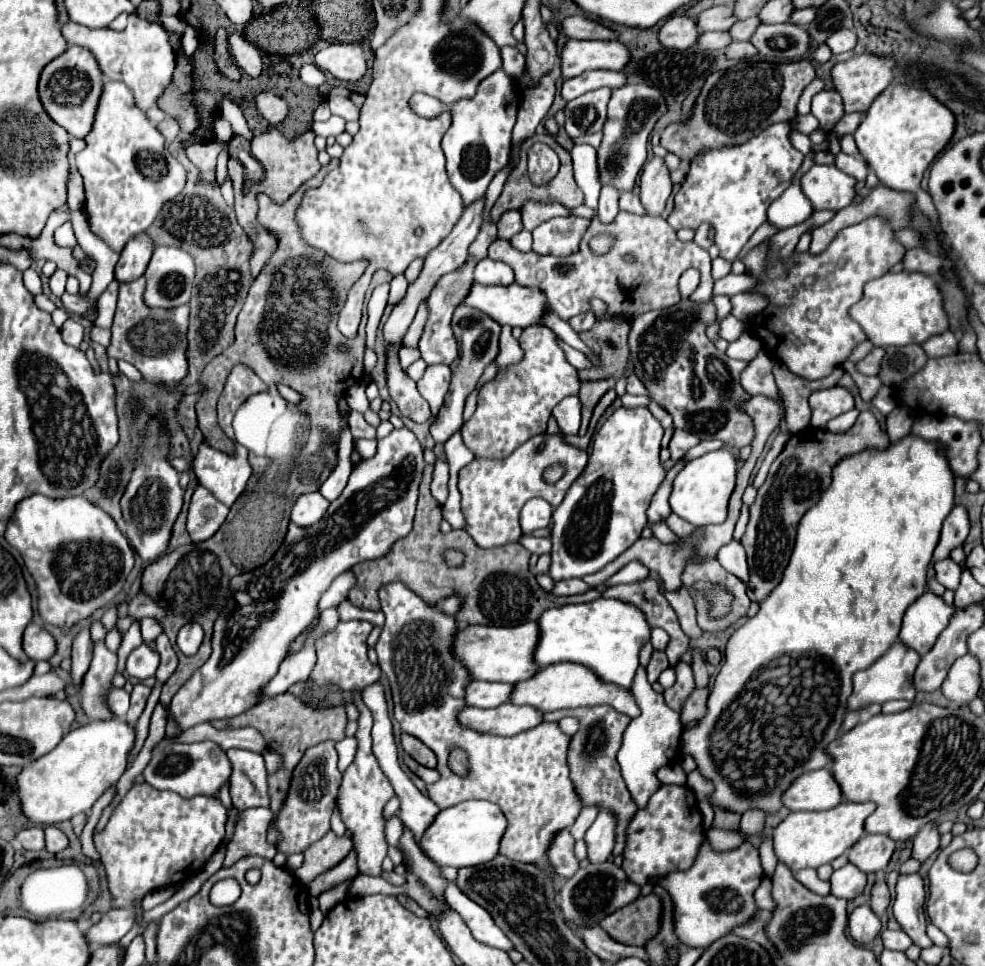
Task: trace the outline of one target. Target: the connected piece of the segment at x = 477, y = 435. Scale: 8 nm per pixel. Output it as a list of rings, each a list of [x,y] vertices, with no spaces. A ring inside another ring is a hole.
[[[547,326],[525,328],[519,338],[523,360],[499,370],[493,380],[479,386],[477,410],[461,428],[463,444],[475,452],[477,458],[505,458],[529,438],[545,434],[551,410],[563,398],[579,394],[579,372],[567,362],[557,340],[557,334]]]

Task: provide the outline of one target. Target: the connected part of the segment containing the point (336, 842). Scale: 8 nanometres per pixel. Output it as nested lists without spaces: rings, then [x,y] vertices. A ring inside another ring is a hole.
[[[329,830],[319,842],[313,842],[305,852],[305,862],[303,862],[303,870],[295,870],[295,876],[309,884],[311,880],[315,880],[315,876],[319,876],[321,872],[333,868],[335,864],[339,864],[349,852],[353,850],[353,840],[351,836],[337,836],[333,830]]]

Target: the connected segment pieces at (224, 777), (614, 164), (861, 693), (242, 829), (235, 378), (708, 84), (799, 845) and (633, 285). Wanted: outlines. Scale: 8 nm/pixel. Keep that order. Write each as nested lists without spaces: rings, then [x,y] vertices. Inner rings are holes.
[[[193,742],[193,744],[171,744],[163,750],[153,752],[151,762],[147,764],[143,778],[157,790],[173,790],[183,798],[193,796],[211,796],[215,798],[223,784],[229,782],[231,762],[217,744],[213,742]]]
[[[627,84],[613,90],[609,100],[609,114],[603,126],[603,142],[597,150],[599,154],[599,174],[601,184],[611,184],[615,188],[631,190],[641,166],[647,158],[647,138],[655,122],[667,112],[667,100],[661,90],[649,84]]]
[[[903,642],[893,644],[875,664],[865,670],[853,674],[853,694],[849,698],[849,710],[863,710],[871,702],[887,702],[887,700],[911,700],[915,698],[913,690],[913,670],[917,668],[919,654],[905,646]]]
[[[253,808],[241,814],[241,822],[235,826],[233,838],[227,844],[223,866],[231,866],[239,858],[253,854],[273,860],[277,848],[275,844],[267,844],[267,826],[271,820],[273,820],[273,812],[269,808]]]
[[[235,364],[231,374],[227,376],[227,384],[225,390],[219,398],[219,426],[223,428],[223,432],[233,438],[233,428],[231,428],[231,420],[235,410],[255,392],[263,392],[267,390],[267,384],[245,364]]]
[[[809,59],[779,66],[769,62],[745,60],[725,72],[713,72],[705,80],[691,118],[683,124],[669,124],[661,132],[661,146],[677,154],[681,160],[691,162],[699,150],[713,146],[735,146],[753,138],[773,122],[791,122],[801,92],[815,76],[815,68]]]
[[[845,800],[837,808],[825,812],[791,812],[773,834],[775,852],[781,862],[791,866],[791,870],[803,868],[819,868],[823,864],[833,862],[841,854],[849,852],[849,848],[863,836],[865,832],[865,818],[877,808],[875,802],[849,802]]]
[[[619,212],[617,218],[611,224],[599,222],[597,216],[591,218],[591,226],[587,228],[579,252],[557,258],[557,256],[539,256],[533,252],[521,254],[513,250],[509,240],[493,240],[491,244],[491,258],[501,260],[515,272],[515,282],[521,286],[531,286],[545,290],[549,298],[551,310],[563,320],[569,320],[571,316],[591,312],[589,300],[601,298],[607,304],[605,314],[597,320],[635,320],[637,316],[649,312],[649,310],[661,310],[675,306],[681,302],[681,294],[677,288],[679,276],[687,268],[697,268],[701,272],[699,288],[691,294],[693,302],[709,302],[713,298],[713,278],[711,278],[711,258],[707,250],[701,250],[695,242],[681,242],[675,236],[675,230],[669,226],[667,220],[662,217],[637,216],[631,212]],[[609,232],[617,234],[617,246],[607,256],[593,256],[587,242],[593,234]],[[633,254],[635,262],[625,262],[623,256]]]

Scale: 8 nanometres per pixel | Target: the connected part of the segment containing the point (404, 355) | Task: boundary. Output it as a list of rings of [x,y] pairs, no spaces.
[[[402,346],[399,350],[399,360],[401,367],[406,371],[409,365],[421,358],[418,348],[407,348]]]

